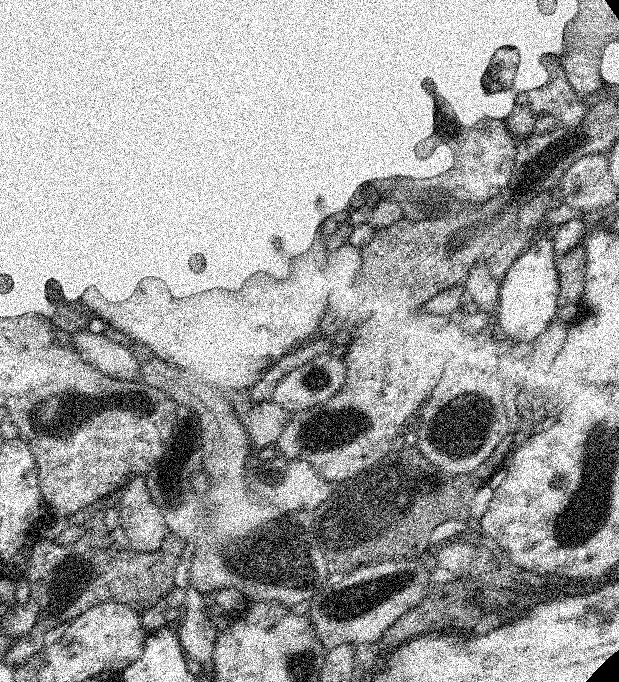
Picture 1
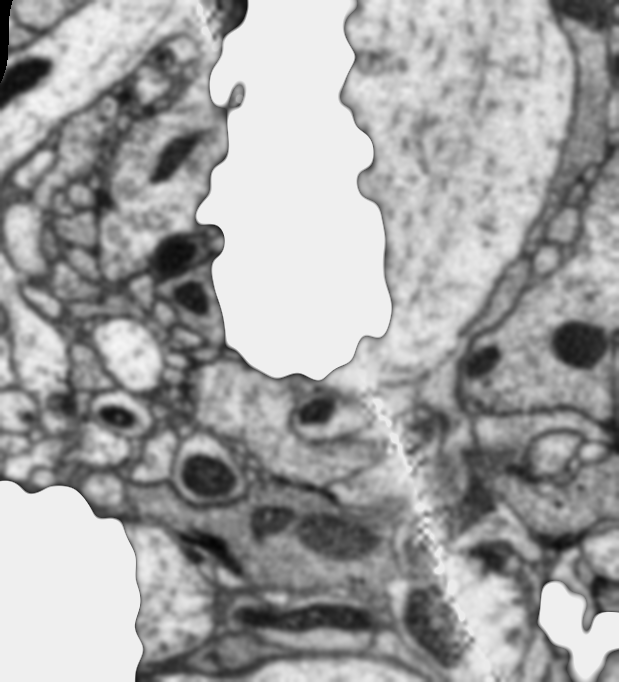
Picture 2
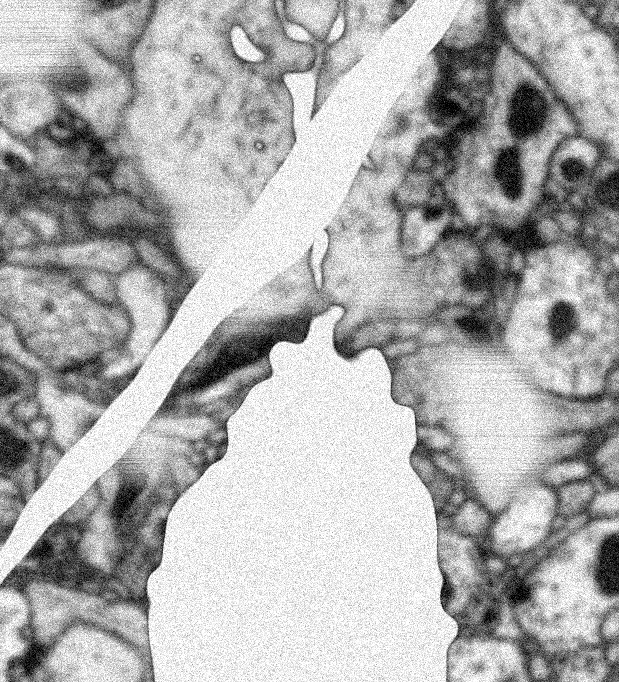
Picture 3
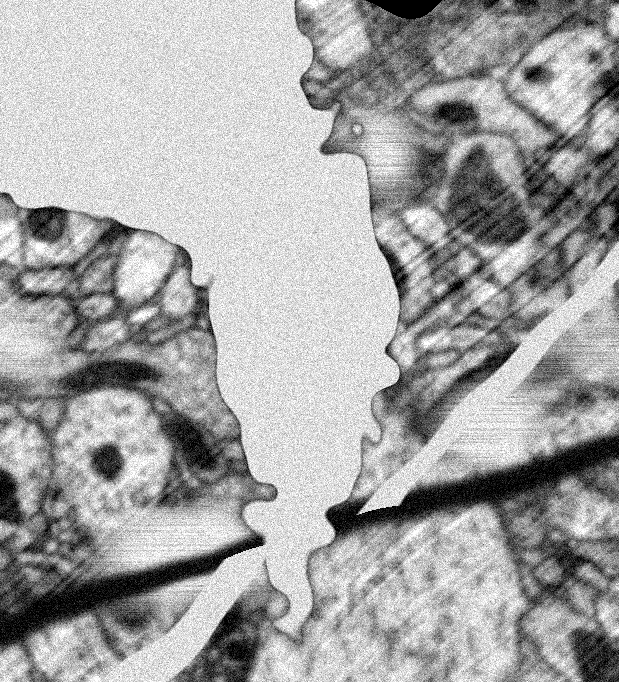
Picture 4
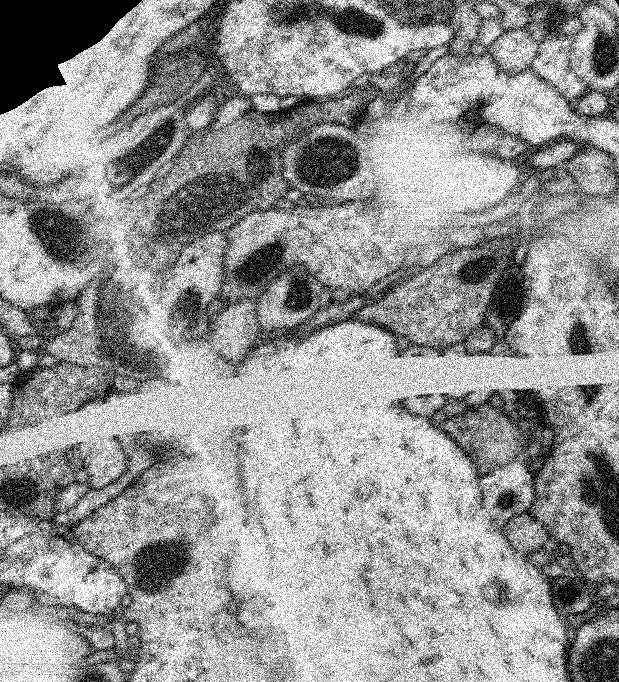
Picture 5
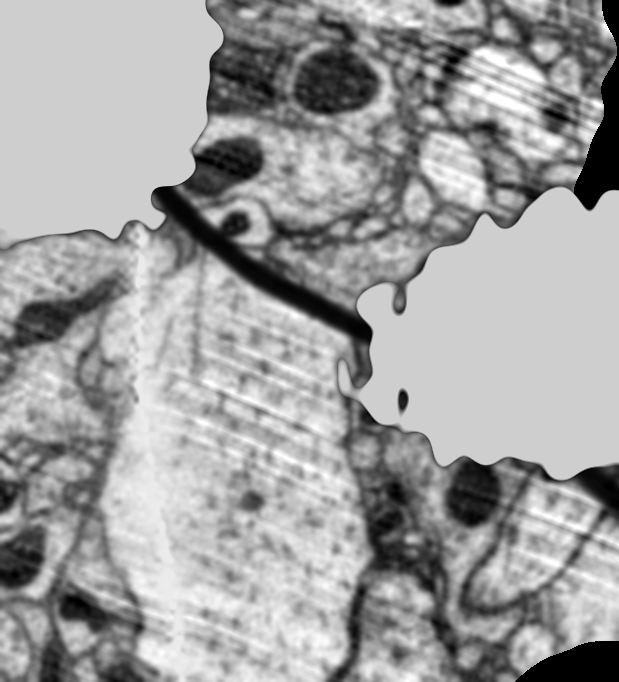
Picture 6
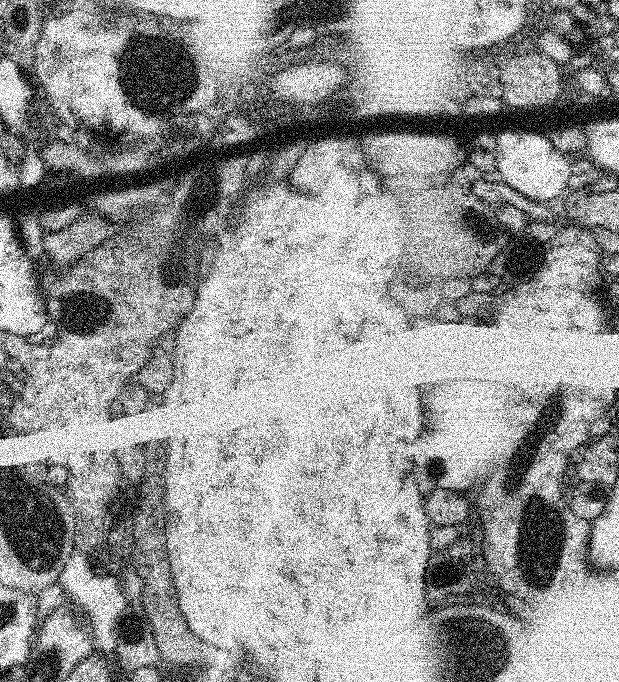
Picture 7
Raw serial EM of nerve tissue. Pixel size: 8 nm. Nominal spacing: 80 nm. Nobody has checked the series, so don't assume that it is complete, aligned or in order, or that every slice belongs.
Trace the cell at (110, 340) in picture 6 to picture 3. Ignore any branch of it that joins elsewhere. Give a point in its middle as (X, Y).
(143, 293)

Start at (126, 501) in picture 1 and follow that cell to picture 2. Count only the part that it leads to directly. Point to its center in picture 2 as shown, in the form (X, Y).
(550, 451)

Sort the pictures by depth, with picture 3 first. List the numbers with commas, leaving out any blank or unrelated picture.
3, 4, 6, 1, 5, 2, 7

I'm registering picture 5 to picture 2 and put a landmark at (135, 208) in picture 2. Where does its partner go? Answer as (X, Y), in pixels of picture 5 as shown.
(572, 289)

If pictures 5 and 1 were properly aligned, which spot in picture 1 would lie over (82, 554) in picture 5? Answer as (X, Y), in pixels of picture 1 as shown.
(40, 496)

